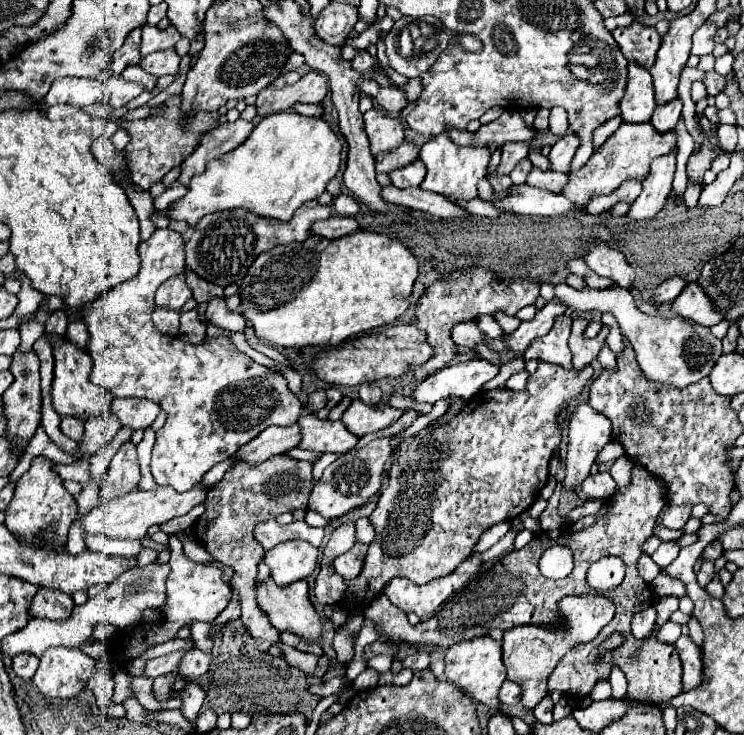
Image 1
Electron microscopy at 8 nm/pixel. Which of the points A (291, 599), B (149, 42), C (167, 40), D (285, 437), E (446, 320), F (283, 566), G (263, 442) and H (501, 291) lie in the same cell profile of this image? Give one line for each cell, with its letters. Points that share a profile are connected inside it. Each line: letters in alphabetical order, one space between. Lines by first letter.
A
B C
D G
E H
F

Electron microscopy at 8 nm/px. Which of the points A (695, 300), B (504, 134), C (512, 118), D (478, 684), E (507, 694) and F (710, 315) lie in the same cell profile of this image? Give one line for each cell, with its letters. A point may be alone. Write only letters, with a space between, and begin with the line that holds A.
A F
B C
D
E

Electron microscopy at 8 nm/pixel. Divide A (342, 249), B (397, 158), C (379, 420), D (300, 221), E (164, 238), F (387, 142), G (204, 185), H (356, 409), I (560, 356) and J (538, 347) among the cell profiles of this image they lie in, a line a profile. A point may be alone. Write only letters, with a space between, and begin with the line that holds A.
A
B
C H
D
E
F
G
I J

